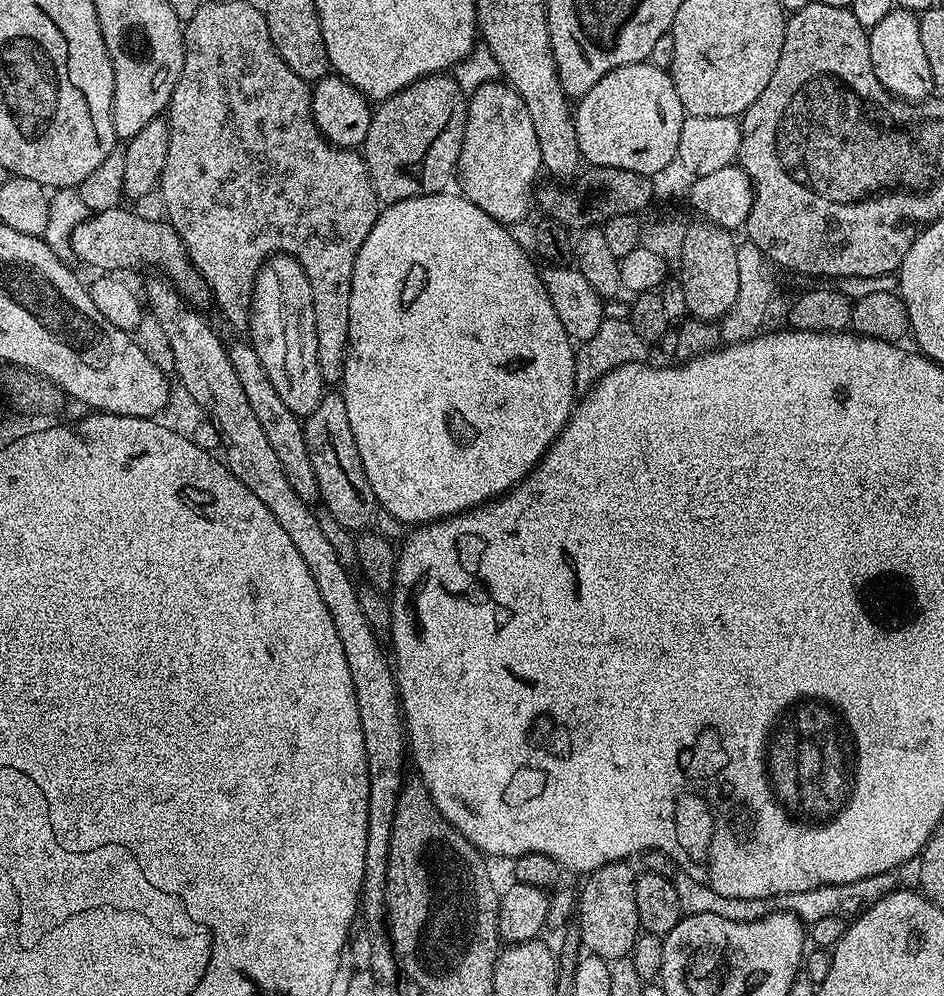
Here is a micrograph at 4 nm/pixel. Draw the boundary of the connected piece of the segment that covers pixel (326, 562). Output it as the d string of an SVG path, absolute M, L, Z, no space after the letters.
M160 274L152 275L156 276L145 282L142 300L148 308L152 307L150 316L158 320L163 333L169 338L176 367L174 376L175 379L180 379L179 387L189 392L209 421L212 419L212 424L224 443L223 455L234 478L238 478L238 482L242 482L242 486L246 486L250 494L255 494L262 506L266 506L266 510L274 514L278 526L286 530L290 542L294 542L298 554L302 554L302 562L306 562L306 570L310 570L314 586L318 586L318 594L322 594L322 602L326 602L326 610L330 610L330 618L334 618L334 630L338 630L342 650L346 653L346 666L350 666L350 678L354 682L370 778L366 866L364 885L360 891L362 916L372 924L378 923L379 920L381 923L386 916L384 887L392 815L398 806L398 794L406 783L406 729L396 691L393 661L385 645L384 648L380 645L383 644L381 637L376 636L370 622L366 622L366 614L362 614L362 606L358 606L357 585L352 584L353 573L344 568L342 562L338 562L338 554L330 546L326 534L322 534L319 515L314 511L313 505L302 502L302 498L294 494L294 486L290 486L286 470L282 470L282 462L278 462L278 454L274 454L258 417L250 407L250 401L246 399L246 390L242 390L242 382L238 382L238 374L234 366L230 366L225 341L220 341L219 334L196 313L199 311L181 296L171 280Z

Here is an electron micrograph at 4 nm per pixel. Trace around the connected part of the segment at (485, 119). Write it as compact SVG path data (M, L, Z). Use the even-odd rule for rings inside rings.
M504 82L483 84L471 93L464 141L455 170L462 195L474 202L478 210L486 210L490 218L513 226L526 219L528 211L534 208L536 175L541 172L538 134L534 134L534 122L530 122L526 102L522 102L520 95Z

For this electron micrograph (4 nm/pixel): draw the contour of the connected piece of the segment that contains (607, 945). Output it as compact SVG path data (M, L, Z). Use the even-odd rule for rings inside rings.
M623 860L603 864L598 870L587 873L583 877L584 885L578 888L575 915L578 917L582 945L591 955L601 956L609 962L629 955L642 931L638 904L634 902L638 872L630 865Z

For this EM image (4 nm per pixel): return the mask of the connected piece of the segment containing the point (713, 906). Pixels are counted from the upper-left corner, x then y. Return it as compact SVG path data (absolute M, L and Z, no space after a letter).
M677 871L671 877L674 890L678 890L678 906L681 913L693 916L694 914L718 914L718 918L730 918L730 922L754 922L758 918L768 916L777 910L793 912L805 925L811 926L822 918L830 916L855 917L878 902L888 892L897 891L901 887L899 871L870 874L868 878L858 878L858 882L842 882L841 884L823 884L814 890L798 890L785 896L762 898L726 898L726 894L718 894L718 890L710 890L710 886L702 886L698 878L690 878L690 874Z

